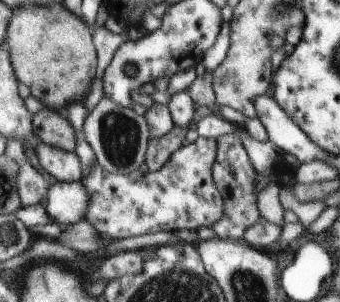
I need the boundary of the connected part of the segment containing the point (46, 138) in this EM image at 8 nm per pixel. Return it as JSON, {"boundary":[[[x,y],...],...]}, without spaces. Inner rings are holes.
{"boundary":[[[42,108],[33,115],[33,123],[36,136],[41,142],[62,150],[76,152],[78,148],[76,129],[68,121],[66,114]]]}

